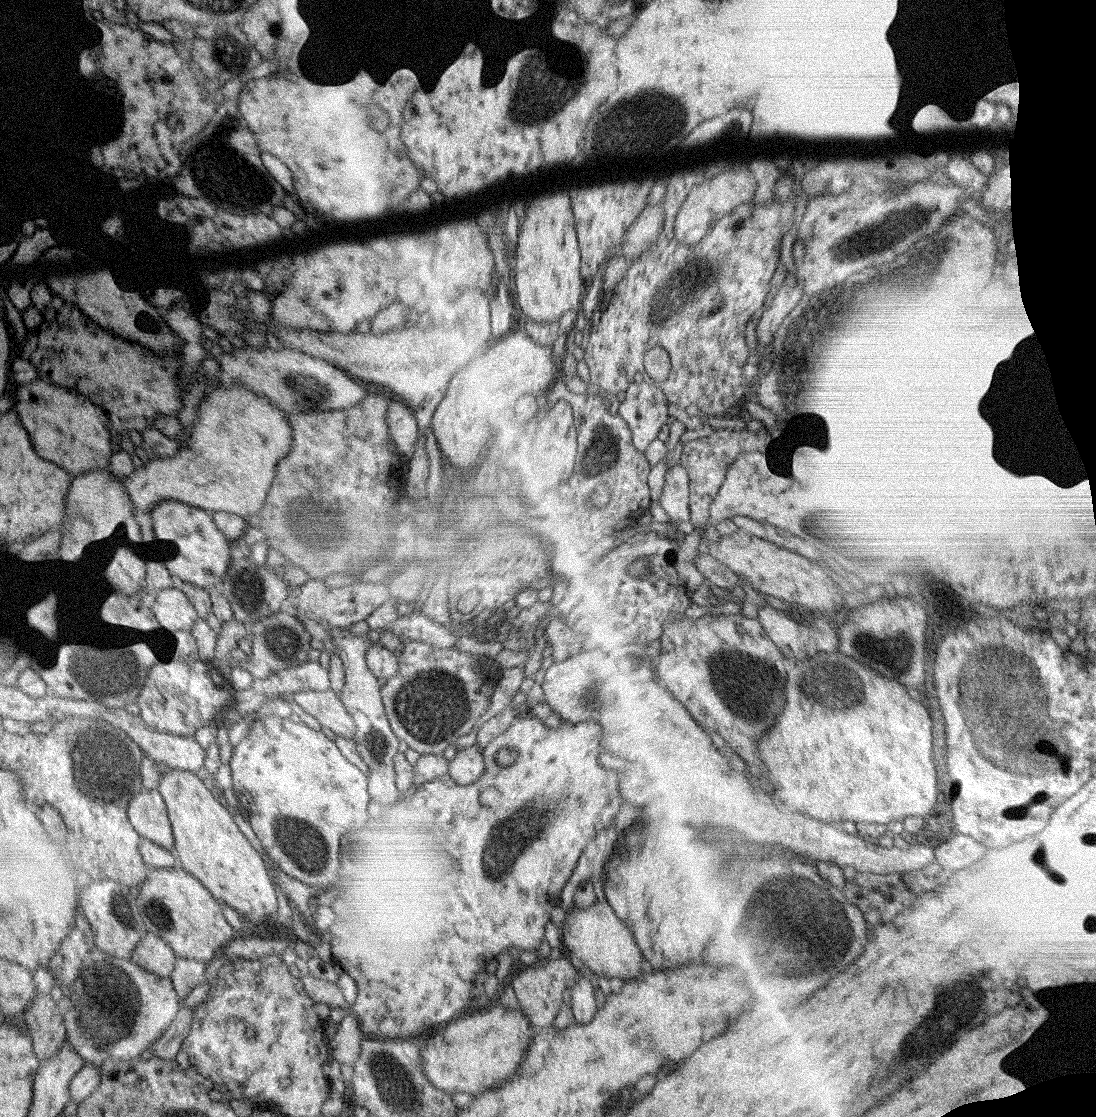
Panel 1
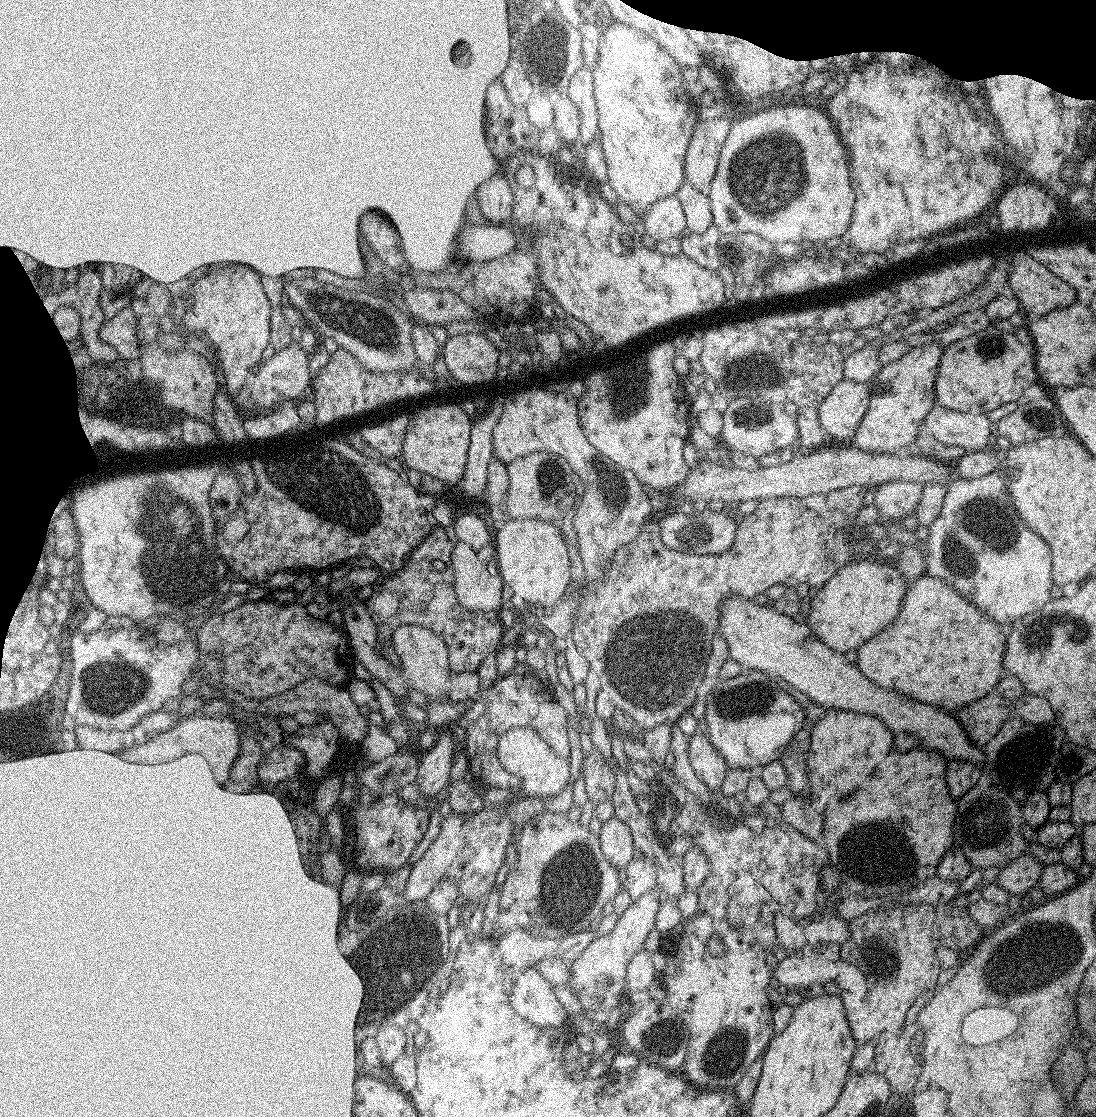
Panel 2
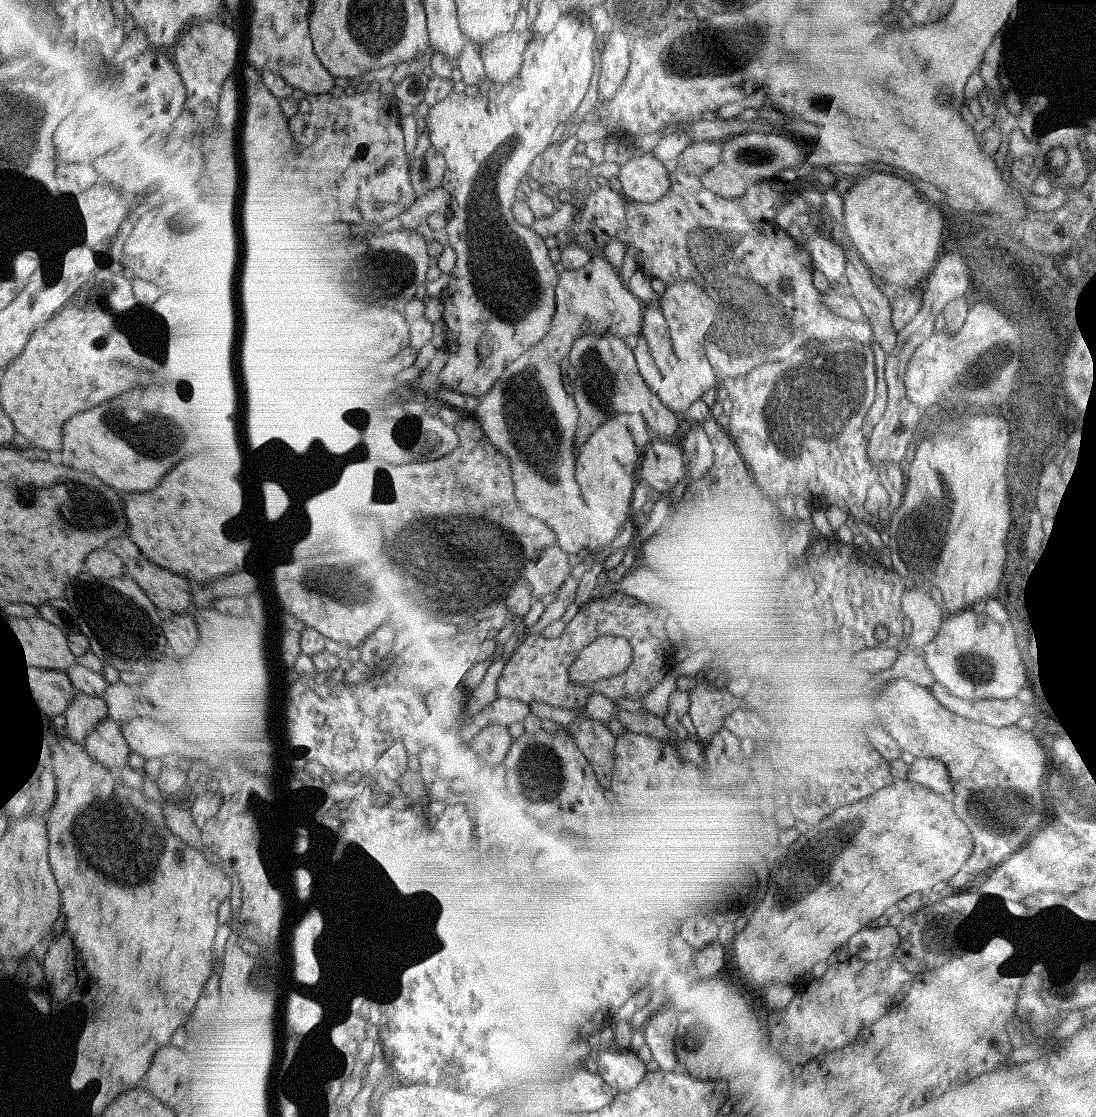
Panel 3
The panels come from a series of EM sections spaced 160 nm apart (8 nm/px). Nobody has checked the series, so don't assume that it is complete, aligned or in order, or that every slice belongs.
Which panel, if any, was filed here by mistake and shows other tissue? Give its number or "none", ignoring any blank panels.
none

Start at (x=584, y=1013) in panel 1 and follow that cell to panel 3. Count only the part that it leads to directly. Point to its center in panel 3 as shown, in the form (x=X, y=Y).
(x=621, y=1070)

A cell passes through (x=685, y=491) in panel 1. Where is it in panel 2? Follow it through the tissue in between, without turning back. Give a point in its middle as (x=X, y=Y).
(x=316, y=695)

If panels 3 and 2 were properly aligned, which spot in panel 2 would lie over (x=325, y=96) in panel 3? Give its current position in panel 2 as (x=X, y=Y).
(x=837, y=269)

